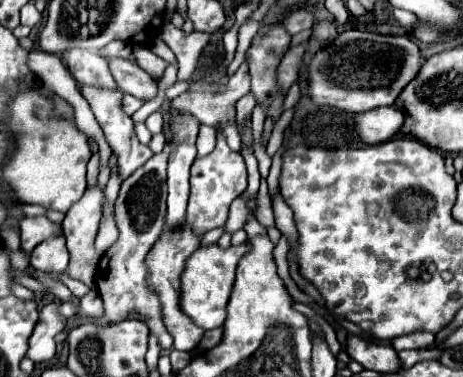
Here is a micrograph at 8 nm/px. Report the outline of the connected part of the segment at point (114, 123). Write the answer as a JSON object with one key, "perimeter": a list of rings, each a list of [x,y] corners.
{"perimeter":[[[81,87],[81,93],[83,93],[83,97],[89,101],[89,105],[91,105],[91,109],[93,109],[93,113],[95,113],[95,117],[97,117],[101,129],[103,129],[103,135],[105,135],[109,147],[111,147],[111,153],[113,153],[113,157],[115,157],[115,161],[117,161],[117,175],[119,175],[121,181],[125,181],[125,179],[127,179],[135,169],[139,169],[153,153],[149,151],[147,145],[139,143],[139,139],[137,139],[137,135],[135,135],[135,131],[133,131],[133,121],[131,121],[131,117],[121,111],[121,107],[119,107],[121,97],[123,97],[121,91],[109,91],[109,89],[97,89],[97,87]]]}

